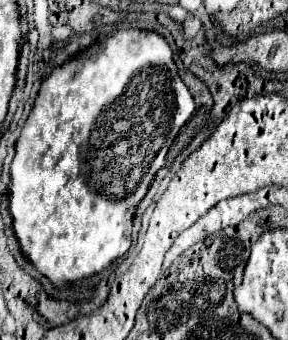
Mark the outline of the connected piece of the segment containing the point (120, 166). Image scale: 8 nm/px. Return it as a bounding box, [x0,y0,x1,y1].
[9,29,195,289]

